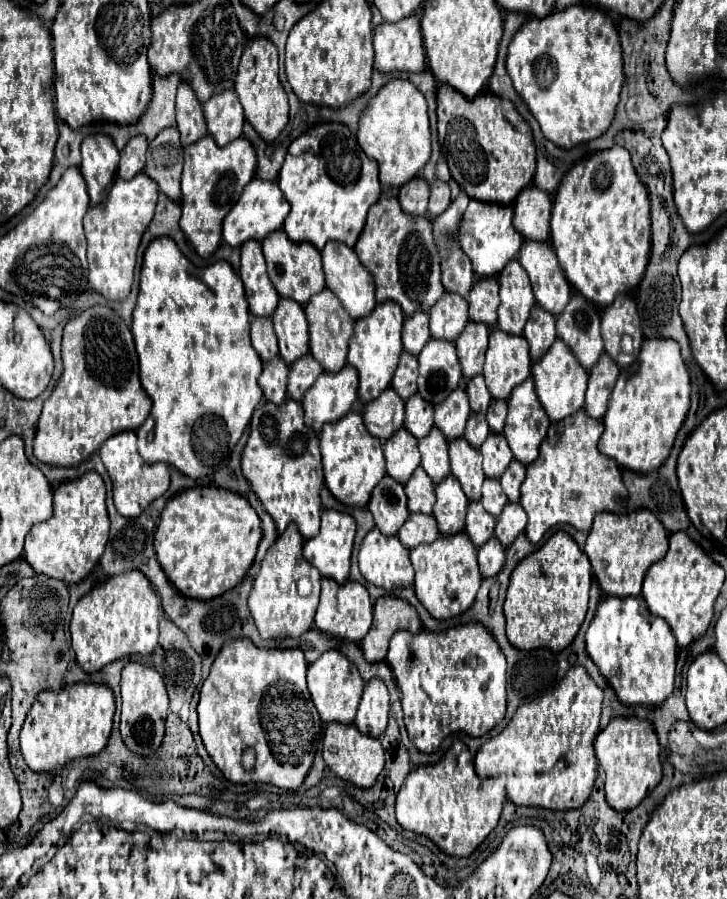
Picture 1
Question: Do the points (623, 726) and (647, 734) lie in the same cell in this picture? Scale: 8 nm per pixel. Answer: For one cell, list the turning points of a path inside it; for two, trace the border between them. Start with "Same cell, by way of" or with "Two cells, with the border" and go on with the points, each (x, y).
Same cell, by way of (635, 727)

